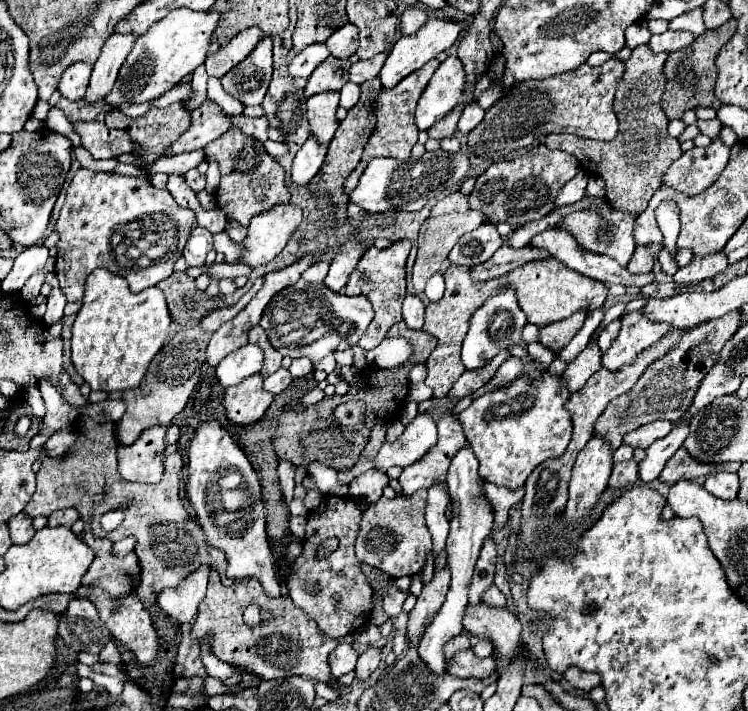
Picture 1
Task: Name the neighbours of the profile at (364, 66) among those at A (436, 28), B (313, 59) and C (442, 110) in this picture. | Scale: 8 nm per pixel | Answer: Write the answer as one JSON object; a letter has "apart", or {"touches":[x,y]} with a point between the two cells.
{"A":{"touches":[383,64]},"B":"apart","C":"apart"}

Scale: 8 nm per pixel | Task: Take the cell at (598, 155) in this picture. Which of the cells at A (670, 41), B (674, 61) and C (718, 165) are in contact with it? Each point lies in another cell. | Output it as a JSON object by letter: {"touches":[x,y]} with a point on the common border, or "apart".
{"A":{"touches":[657,52]},"B":{"touches":[664,88]},"C":{"touches":[667,168]}}

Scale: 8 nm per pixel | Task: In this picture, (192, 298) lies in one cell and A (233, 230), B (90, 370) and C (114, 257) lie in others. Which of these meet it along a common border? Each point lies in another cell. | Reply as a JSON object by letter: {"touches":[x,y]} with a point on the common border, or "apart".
{"A":"apart","B":{"touches":[165,302]},"C":{"touches":[167,277]}}

